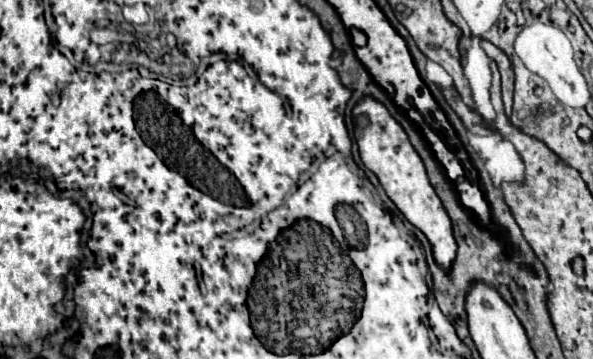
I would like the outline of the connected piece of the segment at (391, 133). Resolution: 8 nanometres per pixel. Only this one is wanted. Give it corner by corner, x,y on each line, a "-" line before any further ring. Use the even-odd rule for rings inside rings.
364,98
360,104
356,104
356,108
352,110
352,118
354,118
354,136
356,136
356,142
360,148
362,162
366,164
366,168
370,168
378,176
386,194
398,206
398,210
406,216
406,220
410,224
414,224
416,228
420,228
428,236
428,240
434,248
436,262
448,270
456,256
452,224
450,224
450,218
448,218
440,198
436,196
432,184
428,182
424,164
422,164
420,156
416,154
416,150
412,148
406,132
390,116
386,106
382,106
374,98

